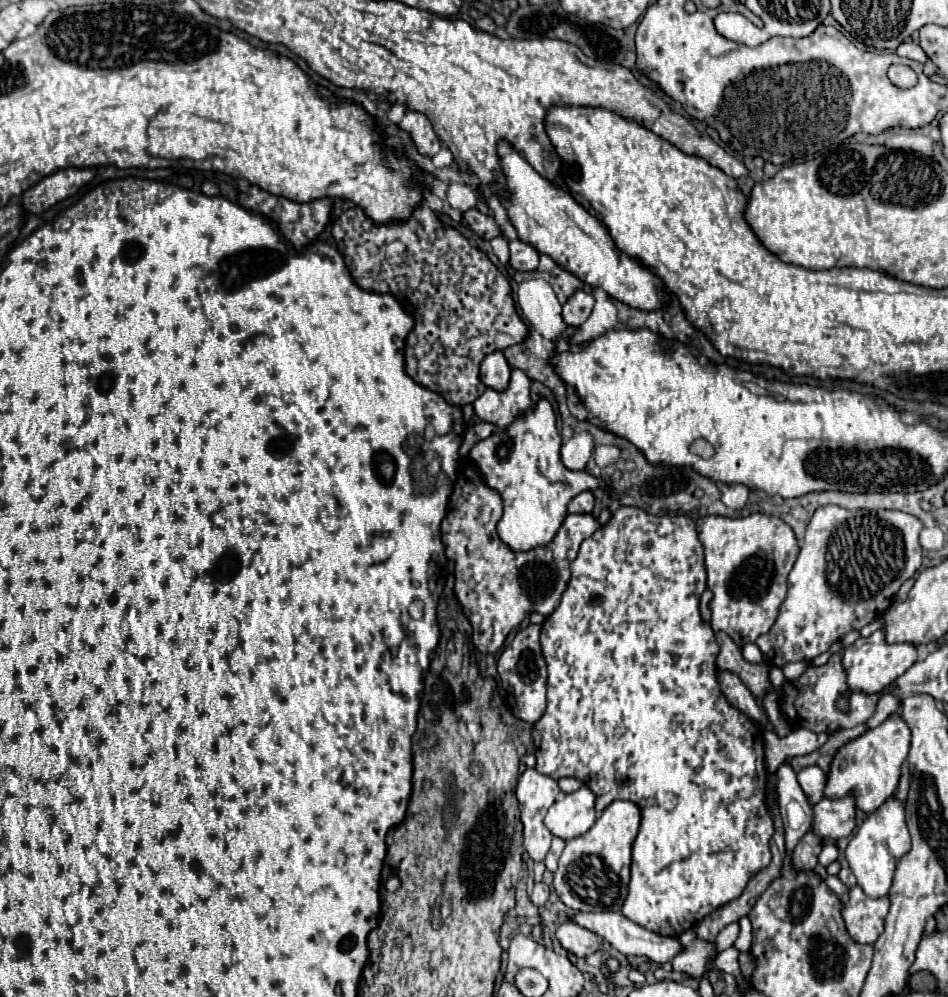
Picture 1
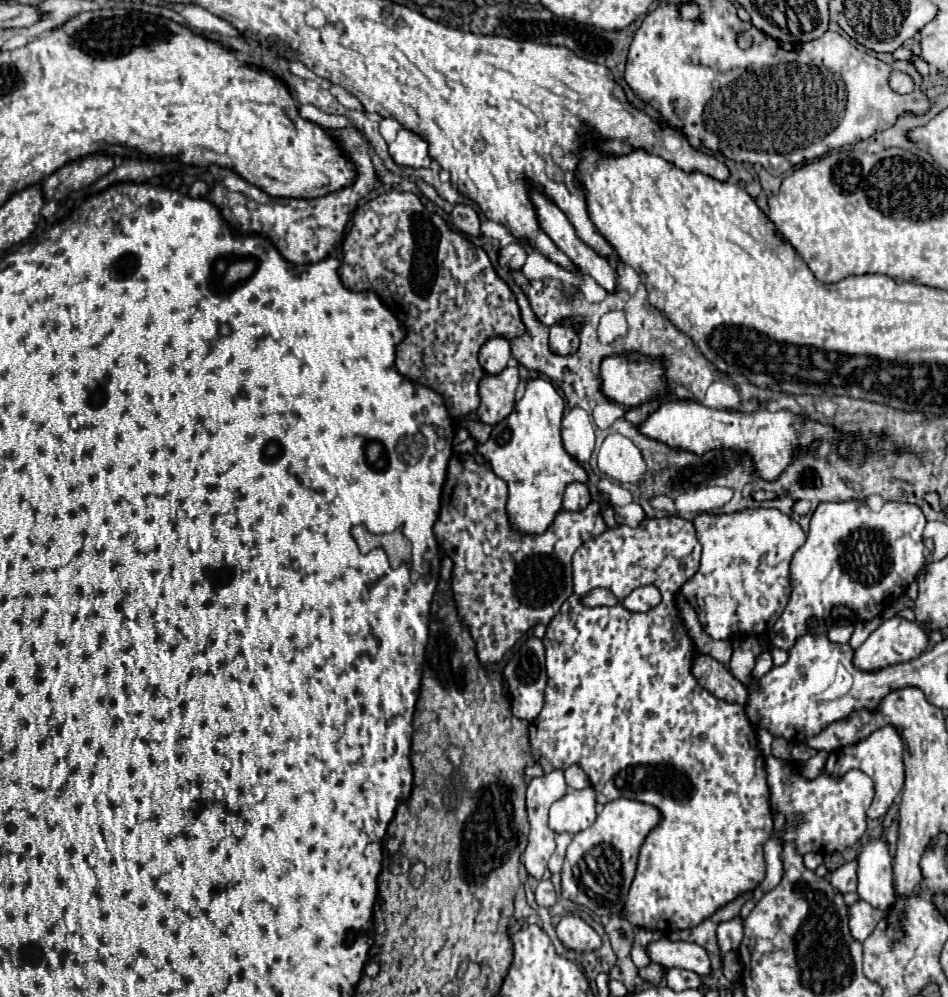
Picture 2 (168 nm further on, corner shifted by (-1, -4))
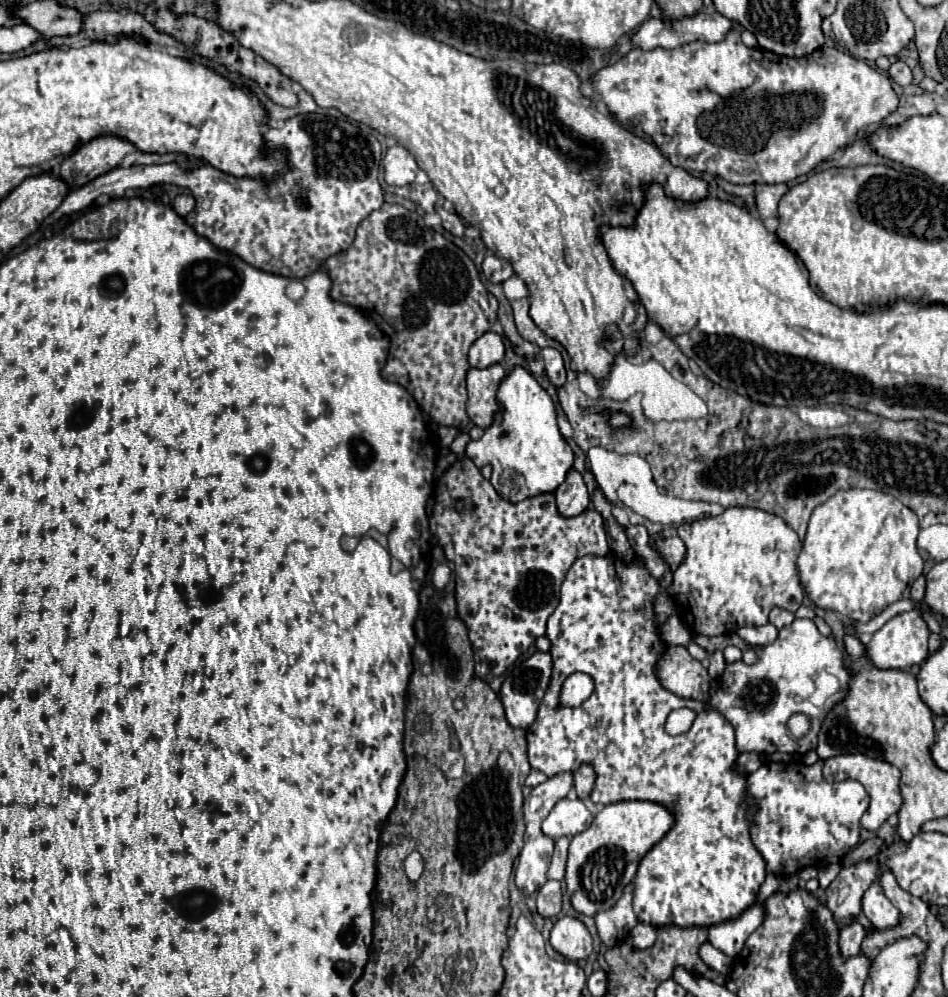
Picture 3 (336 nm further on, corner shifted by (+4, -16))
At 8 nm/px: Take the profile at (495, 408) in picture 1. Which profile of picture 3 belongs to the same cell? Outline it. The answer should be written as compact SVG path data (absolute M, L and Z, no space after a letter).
M491 364L487 368L469 368L467 370L467 414L471 422L481 428L491 426L493 414L497 412L497 388L505 378L505 368L501 364Z

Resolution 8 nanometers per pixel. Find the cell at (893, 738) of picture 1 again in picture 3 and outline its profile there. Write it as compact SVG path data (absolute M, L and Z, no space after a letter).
M845 754L845 756L833 756L825 760L823 766L823 776L827 782L837 782L837 780L859 780L867 794L871 796L869 810L861 818L861 826L867 830L877 830L891 814L897 814L901 808L901 792L899 792L899 770L891 766L885 760L873 760L863 754Z

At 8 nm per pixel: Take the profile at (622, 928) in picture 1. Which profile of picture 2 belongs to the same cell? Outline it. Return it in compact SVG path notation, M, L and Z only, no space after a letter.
M666 936L654 940L646 946L646 952L652 962L668 968L686 968L700 976L710 974L710 960L704 948L692 942L672 942Z

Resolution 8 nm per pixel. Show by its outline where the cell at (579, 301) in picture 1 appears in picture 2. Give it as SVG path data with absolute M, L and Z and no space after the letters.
M558 322L550 326L550 348L556 354L572 354L580 344L578 330L572 324Z

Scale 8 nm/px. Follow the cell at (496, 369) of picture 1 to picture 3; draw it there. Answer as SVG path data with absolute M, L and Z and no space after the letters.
M485 332L469 348L469 364L475 368L487 368L499 362L505 354L503 338L495 332Z

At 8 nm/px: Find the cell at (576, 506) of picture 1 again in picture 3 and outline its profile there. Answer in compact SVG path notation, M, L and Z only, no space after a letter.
M575 468L567 472L565 482L555 490L555 498L557 498L557 510L567 518L579 516L583 510L587 510L589 492L581 474Z

